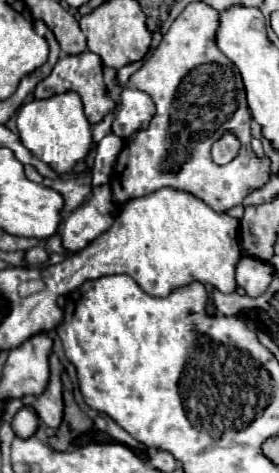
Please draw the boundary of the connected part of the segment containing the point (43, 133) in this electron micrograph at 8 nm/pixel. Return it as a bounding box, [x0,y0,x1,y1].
[17,92,93,174]

